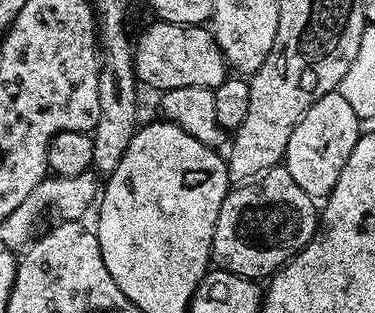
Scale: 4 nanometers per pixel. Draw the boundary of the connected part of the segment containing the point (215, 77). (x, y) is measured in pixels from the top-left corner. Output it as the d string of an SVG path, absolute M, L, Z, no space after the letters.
M158 19L152 20L152 22L152 25L149 26L148 29L140 35L140 37L138 34L137 44L135 45L135 75L136 78L138 78L138 80L142 82L144 86L146 86L146 88L148 85L148 87L151 89L159 89L158 91L176 89L177 87L206 87L206 89L216 90L223 81L226 81L226 79L228 79L229 70L227 67L227 61L223 57L221 47L217 47L215 37L211 34L210 28L201 25L178 25L177 23L169 23L168 21L160 21Z

